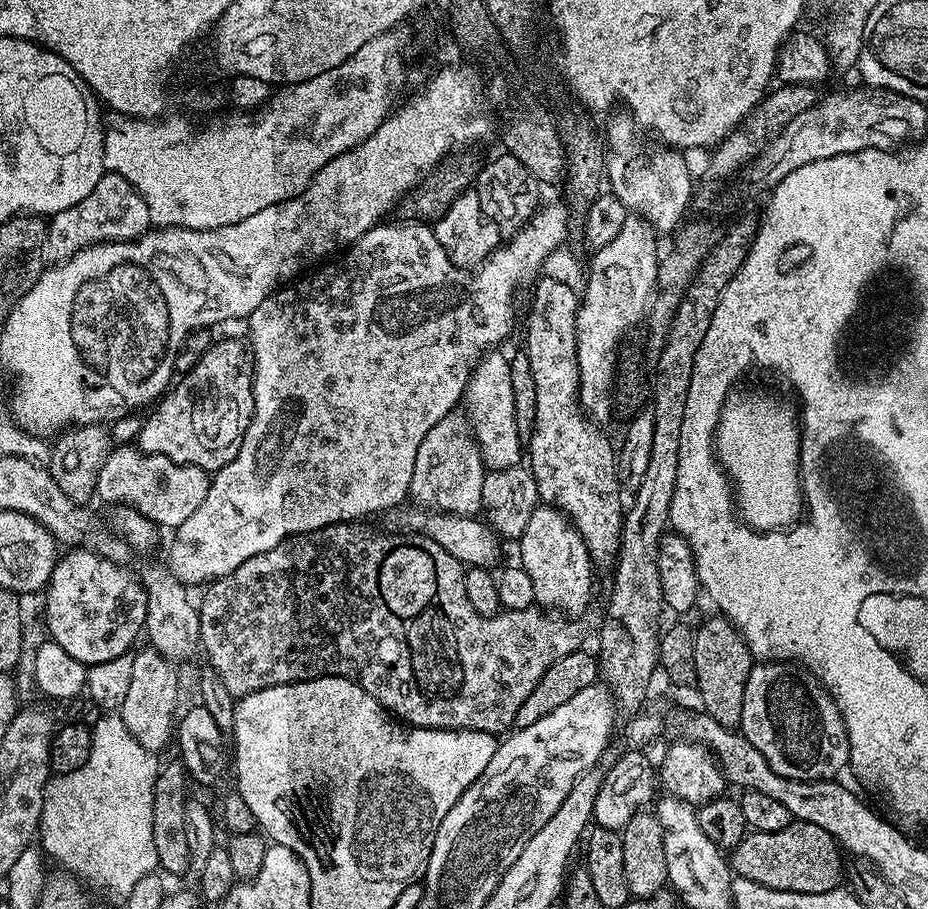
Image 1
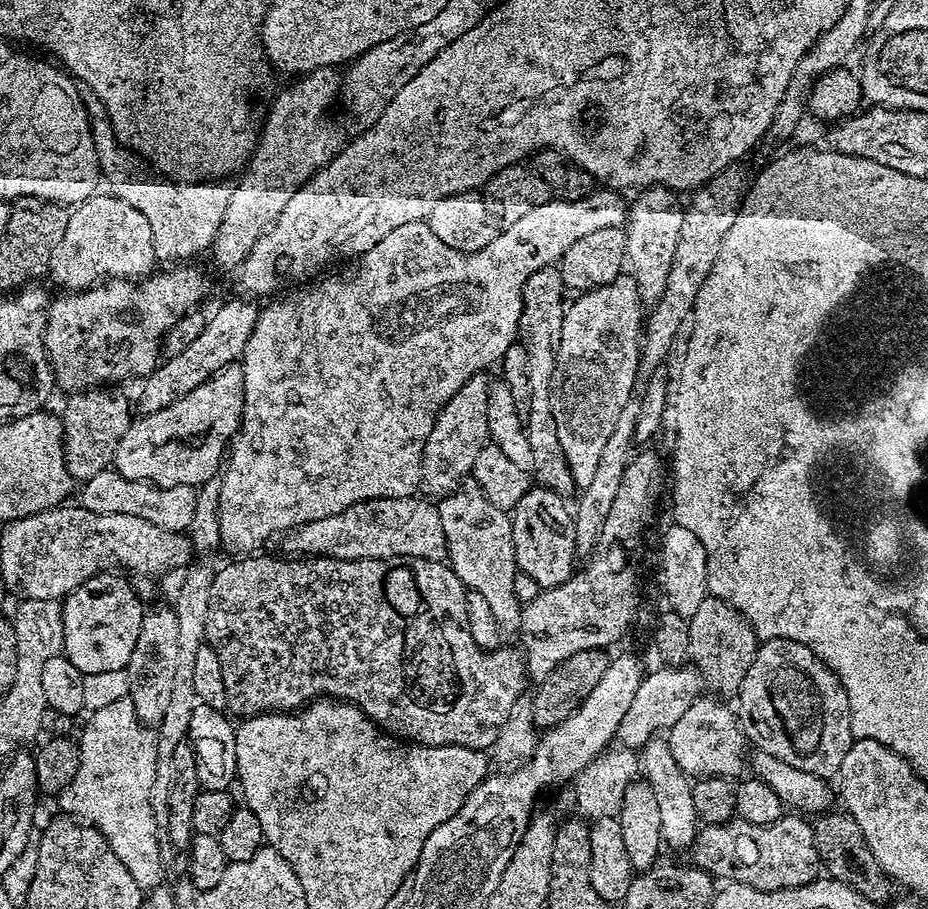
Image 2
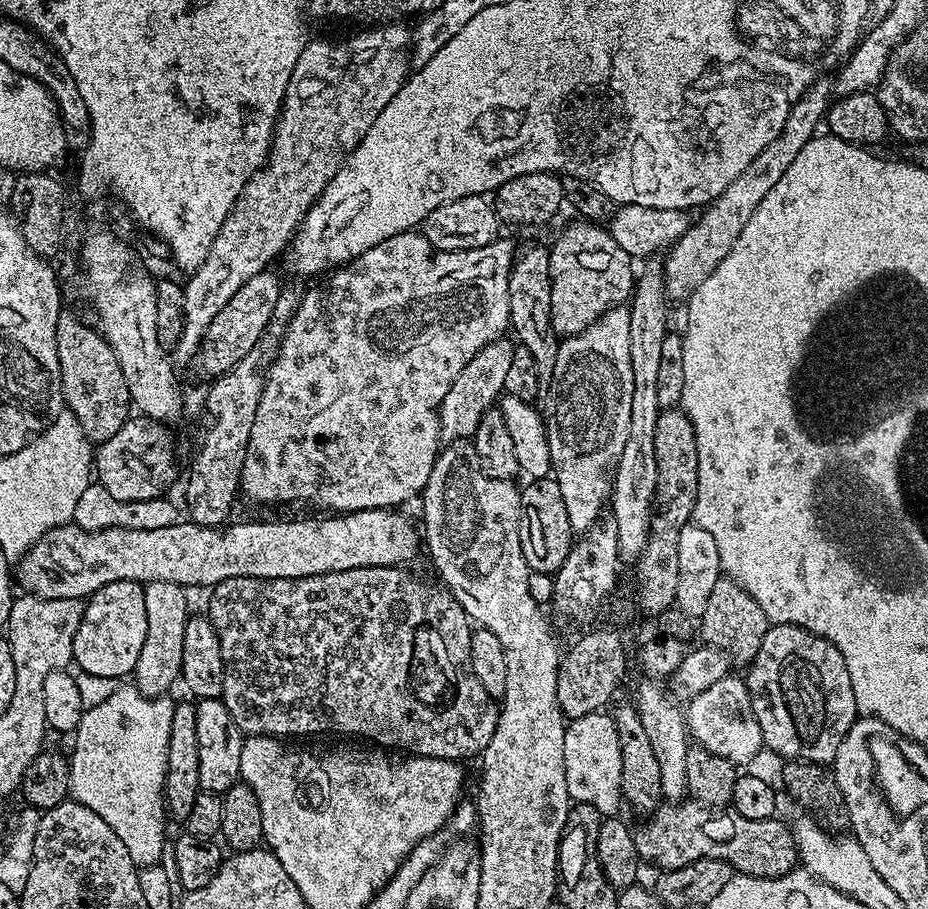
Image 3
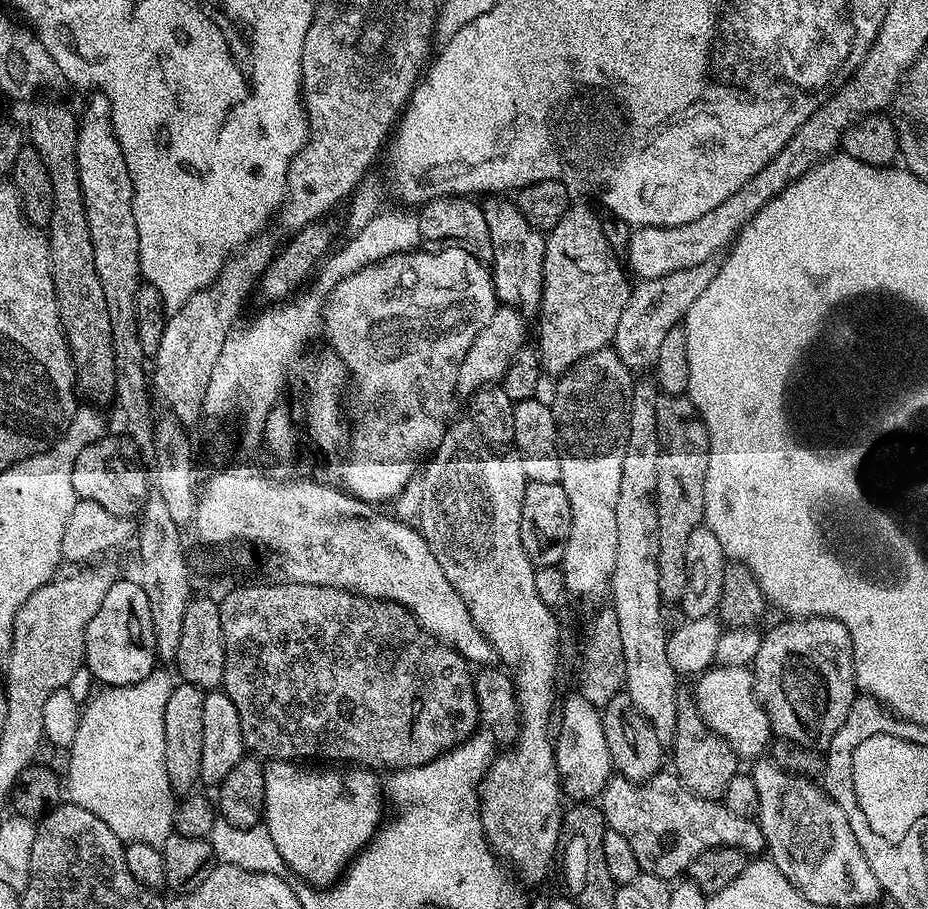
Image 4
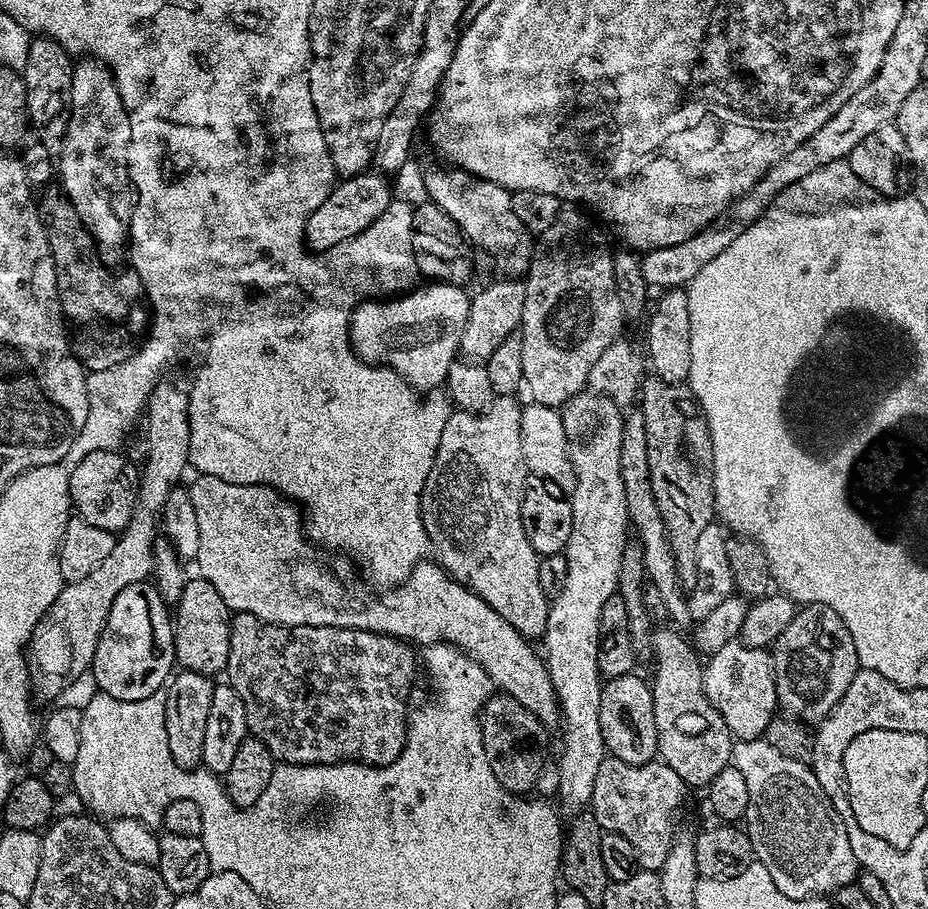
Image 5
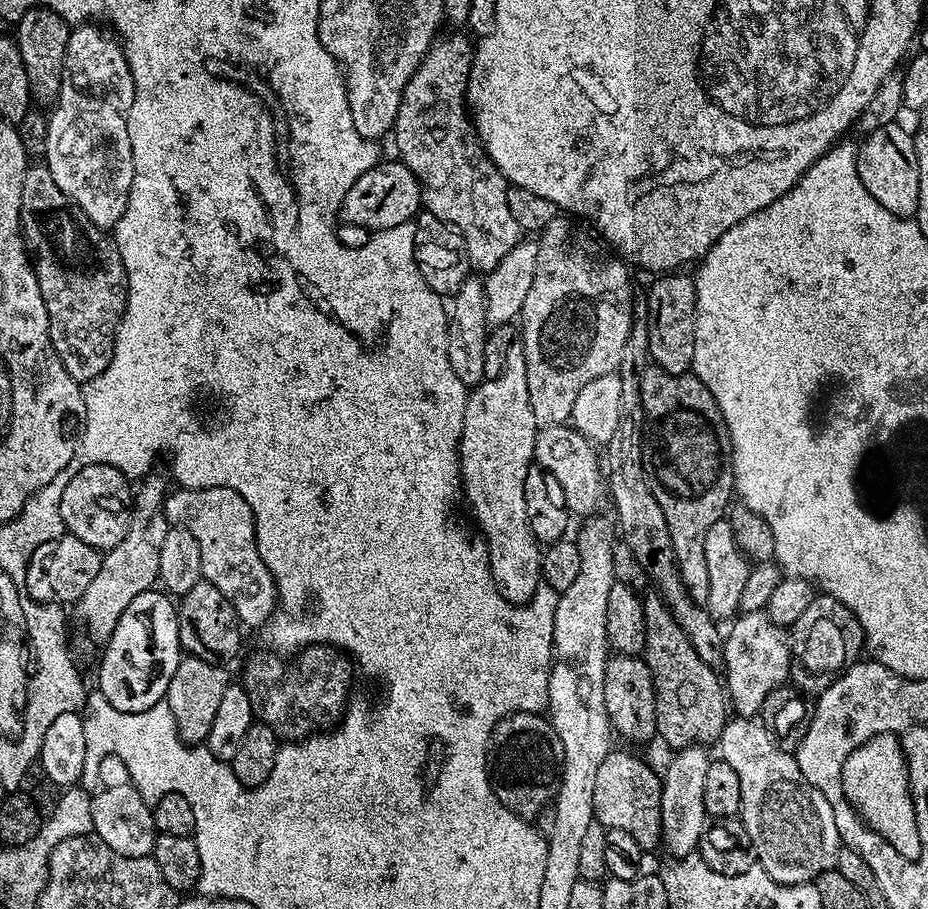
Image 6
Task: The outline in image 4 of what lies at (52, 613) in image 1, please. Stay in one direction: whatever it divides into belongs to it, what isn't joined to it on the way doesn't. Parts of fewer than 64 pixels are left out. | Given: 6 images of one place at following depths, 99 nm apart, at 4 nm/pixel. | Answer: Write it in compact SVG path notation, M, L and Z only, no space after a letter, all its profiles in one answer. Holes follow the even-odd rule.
M117 578L114 586L106 590L98 614L90 618L84 643L84 664L92 673L93 681L117 688L142 682L150 673L157 671L156 634L152 629L150 601L146 590L135 579Z

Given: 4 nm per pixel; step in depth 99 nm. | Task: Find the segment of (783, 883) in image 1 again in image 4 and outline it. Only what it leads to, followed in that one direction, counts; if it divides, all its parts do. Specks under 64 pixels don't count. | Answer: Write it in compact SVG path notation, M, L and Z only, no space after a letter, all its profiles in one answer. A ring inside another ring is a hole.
M661 770L641 784L613 775L600 792L598 807L605 825L630 842L641 873L669 882L683 877L693 862L711 848L741 848L746 854L760 854L766 848L755 819L730 814L720 800L694 795L672 770Z

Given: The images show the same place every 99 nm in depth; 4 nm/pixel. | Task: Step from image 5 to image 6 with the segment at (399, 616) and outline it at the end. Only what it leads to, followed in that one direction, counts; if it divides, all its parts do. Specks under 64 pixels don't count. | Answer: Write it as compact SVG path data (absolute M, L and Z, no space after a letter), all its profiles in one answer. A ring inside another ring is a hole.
M182 488L164 497L169 525L183 525L198 538L202 550L203 579L209 580L234 606L241 625L259 629L277 611L276 585L270 570L256 555L256 519L248 503L233 488Z

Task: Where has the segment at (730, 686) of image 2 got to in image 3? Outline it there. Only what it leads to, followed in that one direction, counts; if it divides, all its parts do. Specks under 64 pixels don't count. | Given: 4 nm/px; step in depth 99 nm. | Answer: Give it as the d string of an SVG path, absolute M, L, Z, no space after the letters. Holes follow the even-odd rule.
M722 578L714 582L714 591L710 593L706 610L698 617L698 632L703 643L715 644L728 653L733 665L747 666L758 654L758 646L762 646L762 638L766 638L770 621L766 618L766 610L750 598L750 594L741 584Z

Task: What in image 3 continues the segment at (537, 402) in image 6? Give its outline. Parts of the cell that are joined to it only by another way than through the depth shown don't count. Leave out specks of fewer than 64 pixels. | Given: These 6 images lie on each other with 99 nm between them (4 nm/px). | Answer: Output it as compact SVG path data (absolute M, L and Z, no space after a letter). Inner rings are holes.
M579 222L572 224L556 240L556 252L550 255L550 318L552 329L557 337L567 338L577 336L586 326L590 326L602 314L606 314L611 308L619 308L631 297L634 287L634 271L632 272L633 257L618 246L615 235L608 232L596 222Z

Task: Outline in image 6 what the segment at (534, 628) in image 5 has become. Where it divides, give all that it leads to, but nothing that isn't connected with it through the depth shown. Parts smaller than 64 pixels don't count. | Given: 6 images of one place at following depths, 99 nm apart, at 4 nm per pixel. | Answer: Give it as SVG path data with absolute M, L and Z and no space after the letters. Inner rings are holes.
M523 343L510 346L506 354L506 366L502 374L490 376L480 381L469 391L464 421L462 422L462 438L460 439L460 482L462 496L468 499L472 507L472 516L480 527L479 535L486 541L488 549L488 565L492 571L492 581L500 589L500 593L511 604L527 604L542 583L540 562L542 545L530 530L530 522L526 518L526 474L533 467L536 455L536 434L538 425L534 418L534 410L530 410L530 390L526 382L526 354Z

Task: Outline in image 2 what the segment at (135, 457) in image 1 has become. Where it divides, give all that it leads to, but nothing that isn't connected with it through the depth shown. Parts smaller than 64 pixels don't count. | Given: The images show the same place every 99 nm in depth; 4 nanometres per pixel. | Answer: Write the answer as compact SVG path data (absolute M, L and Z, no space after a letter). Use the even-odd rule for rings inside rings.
M109 470L83 481L81 488L79 507L98 514L134 514L134 518L146 518L146 522L154 522L162 530L184 532L194 516L197 489L190 484L157 488L146 480L128 480L122 473Z

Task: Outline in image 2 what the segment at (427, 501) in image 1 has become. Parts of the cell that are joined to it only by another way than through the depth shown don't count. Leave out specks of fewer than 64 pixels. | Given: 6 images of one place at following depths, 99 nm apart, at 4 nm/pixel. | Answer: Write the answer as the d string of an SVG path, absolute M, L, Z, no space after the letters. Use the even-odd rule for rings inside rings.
M487 375L472 376L444 404L444 409L436 415L434 430L430 430L430 438L426 440L420 482L425 492L432 498L443 498L455 492L471 477L474 458L482 454L484 445L489 443L488 434L488 395L493 381L487 380Z

